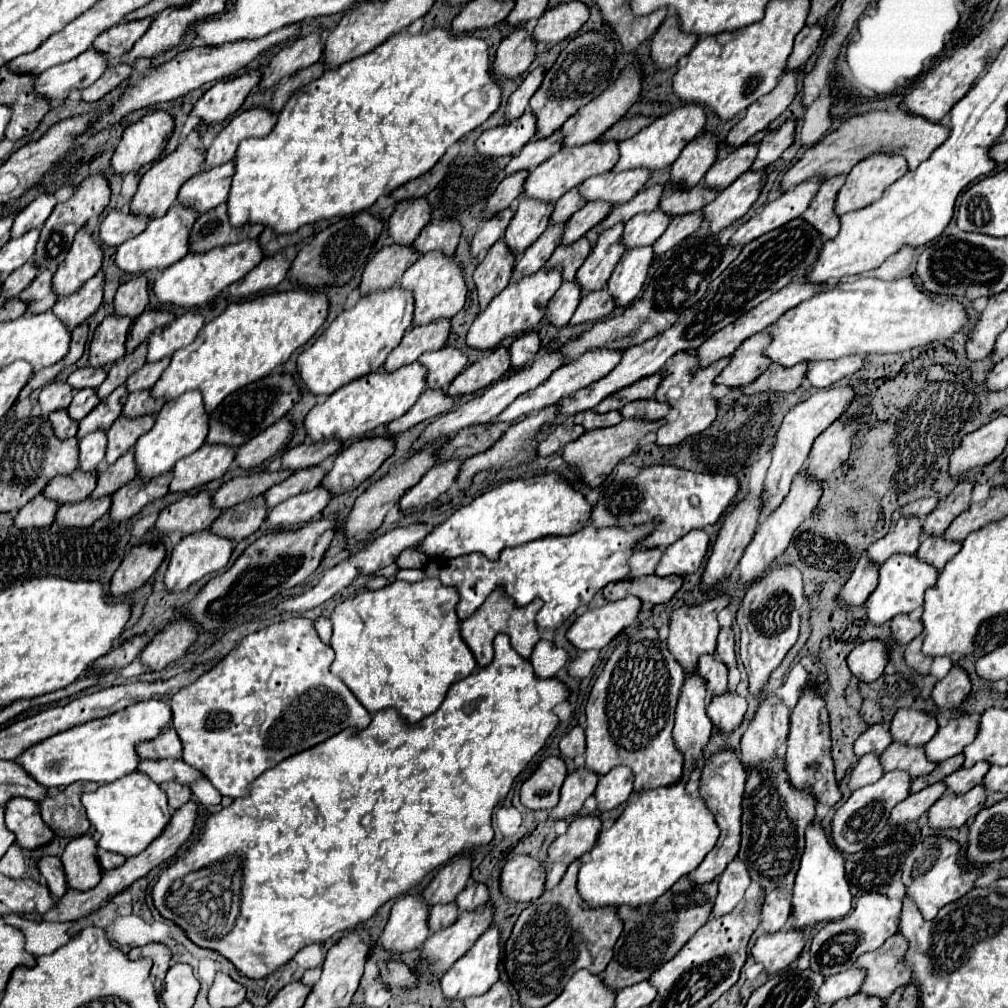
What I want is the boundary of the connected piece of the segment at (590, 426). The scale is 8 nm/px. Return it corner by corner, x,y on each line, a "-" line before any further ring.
586,410
586,412
578,412
574,416
574,424
584,426
584,430
596,430
596,428
606,428
606,426
614,426
622,420
622,416
618,412
608,412
608,414
598,414
594,410

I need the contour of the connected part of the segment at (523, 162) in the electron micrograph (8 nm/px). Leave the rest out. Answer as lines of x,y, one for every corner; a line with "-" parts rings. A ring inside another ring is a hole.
560,130
548,138
532,138
518,156
514,156
506,168
506,174
514,174
518,170
534,170
544,160
560,150

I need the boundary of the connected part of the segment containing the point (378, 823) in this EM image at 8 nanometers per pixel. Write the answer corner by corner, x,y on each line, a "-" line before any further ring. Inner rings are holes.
504,634
496,636
494,660
486,668
480,668
476,674
452,684
442,706
434,714
422,718
422,722
406,724
404,720
396,716
392,708
380,710
376,712
368,728
360,732
342,730
340,734
332,736
328,742
322,742
320,746
312,746
312,750
294,754
292,758
286,758
284,762
280,762
278,766
274,766
272,770
256,778
256,782
252,782
252,790
248,790
248,798
238,798
228,808
222,808
218,814
212,814
206,820
200,840
186,852
184,858
170,864
168,870
160,874
158,882
152,888
152,900
156,910
162,914
162,918
180,926
184,934
196,946
214,950
226,960
230,960
236,966
238,974
246,978
268,976
278,966
292,960
300,948
312,942
324,942
336,932
352,930
358,924
364,924
376,914
376,910
384,902
410,892
434,868
448,864
454,856
460,856
464,850
488,844
494,838
494,830
492,830
494,806
506,798
514,778
532,760
532,756
544,746
552,730
558,726
558,716
554,714
554,706
558,702
564,702
566,698
568,698
568,688
560,680
536,678
532,664
520,658
520,654
510,646
510,638
-
216,866
228,866
228,906
224,906
224,914
220,914
220,910
204,910
204,870
216,870

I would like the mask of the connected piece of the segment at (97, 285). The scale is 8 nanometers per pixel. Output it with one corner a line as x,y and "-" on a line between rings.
100,270
96,276
92,276
76,294
70,294
68,298
60,298
52,312
66,322
70,330
74,330
80,322
88,320
96,308
102,302
104,294
104,270

